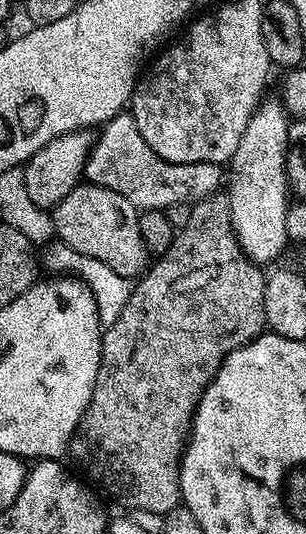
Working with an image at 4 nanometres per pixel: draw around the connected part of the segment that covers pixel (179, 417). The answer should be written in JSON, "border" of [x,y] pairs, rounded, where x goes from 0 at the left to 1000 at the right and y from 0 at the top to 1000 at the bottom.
{"border":[[[696,367],[690,371],[663,371],[663,375],[654,378],[624,380],[608,419],[585,425],[585,429],[565,436],[556,464],[542,470],[542,474],[520,478],[520,481],[513,481],[507,489],[487,496],[484,504],[471,507],[454,526],[435,534],[431,552],[412,567],[412,577],[405,577],[399,584],[389,586],[386,599],[376,599],[337,620],[333,631],[327,635],[327,680],[320,682],[320,704],[314,706],[314,717],[307,719],[307,734],[294,742],[294,757],[281,764],[281,772],[268,779],[268,787],[255,794],[255,801],[235,818],[235,826],[229,830],[229,858],[239,858],[239,861],[248,863],[252,869],[261,871],[265,876],[275,878],[278,884],[288,886],[291,891],[301,893],[304,899],[314,901],[333,916],[343,918],[346,923],[356,925],[359,931],[369,933],[373,938],[395,940],[399,946],[418,948],[415,953],[422,957],[474,955],[477,959],[503,959],[507,963],[533,966],[559,959],[569,949],[592,946],[595,934],[588,931],[588,865],[601,860],[601,837],[611,835],[614,816],[627,809],[627,783],[641,777],[647,757],[660,749],[660,742],[673,734],[673,727],[699,712],[699,704],[712,697],[712,689],[739,674],[745,661],[752,661],[755,655],[775,655],[804,644],[817,644],[833,637],[833,633],[840,633],[846,625],[866,624],[869,605],[863,594],[859,551],[869,513],[866,507],[856,509],[850,506],[859,504],[853,504],[840,493],[817,489],[817,485],[797,478],[791,464],[778,457],[778,442],[765,434],[765,419],[758,418],[758,406],[752,404],[752,390],[745,388],[742,369]]]}

